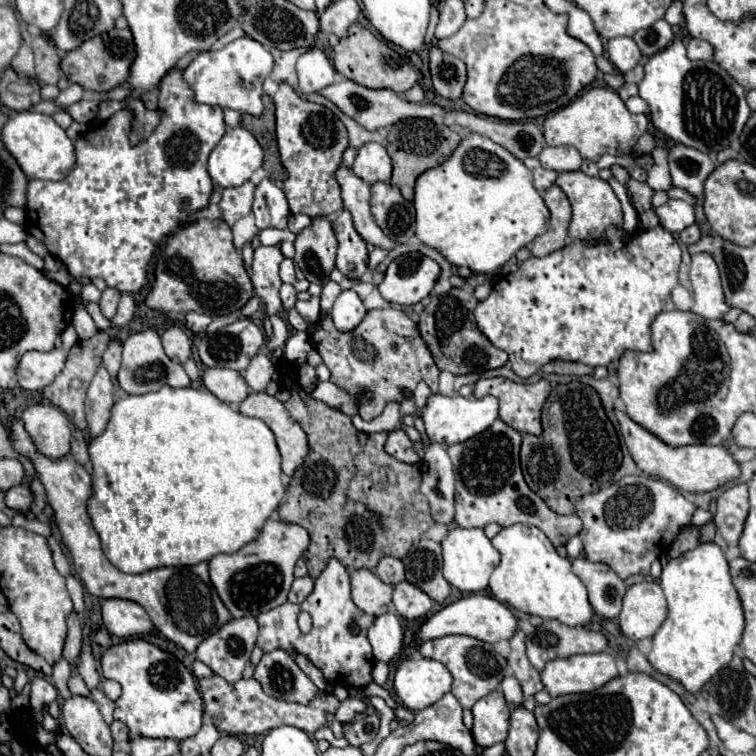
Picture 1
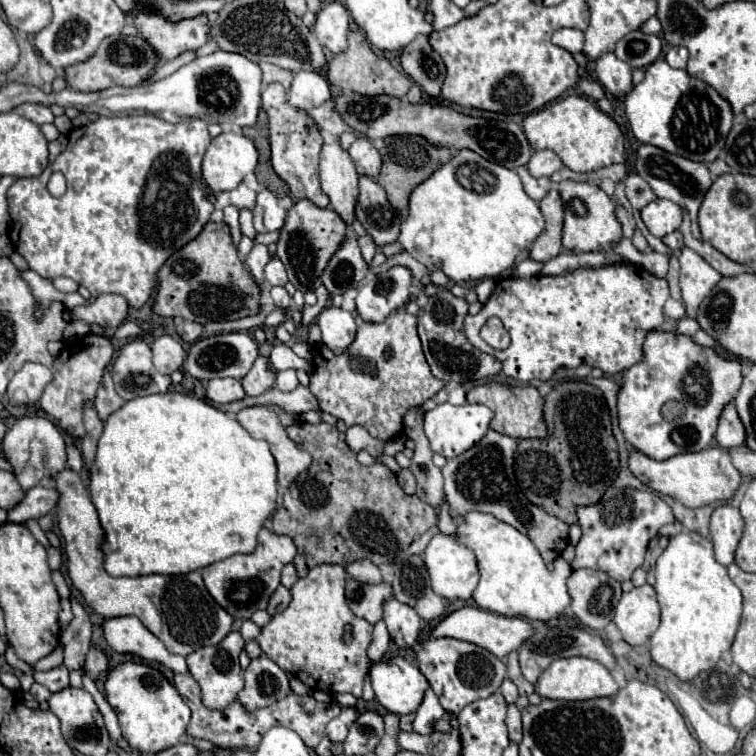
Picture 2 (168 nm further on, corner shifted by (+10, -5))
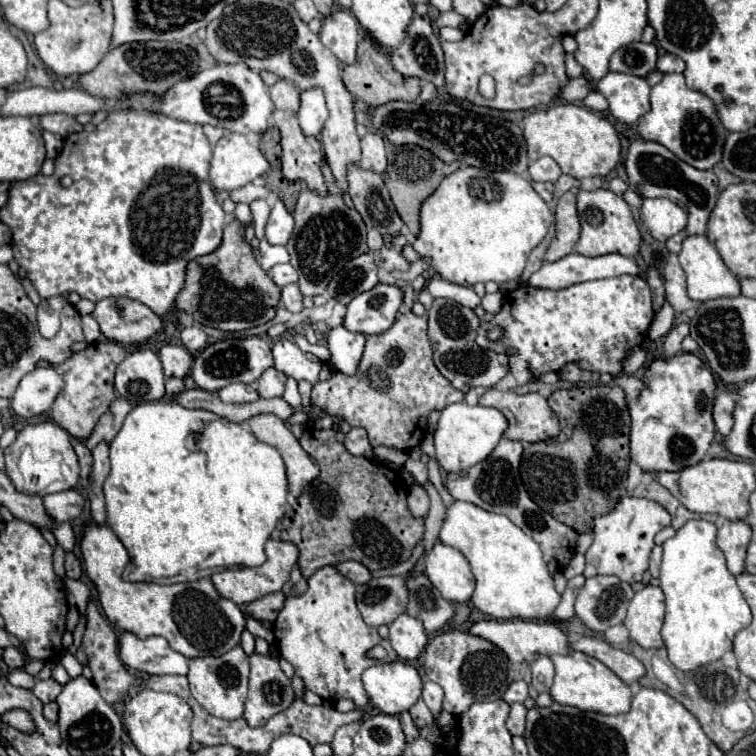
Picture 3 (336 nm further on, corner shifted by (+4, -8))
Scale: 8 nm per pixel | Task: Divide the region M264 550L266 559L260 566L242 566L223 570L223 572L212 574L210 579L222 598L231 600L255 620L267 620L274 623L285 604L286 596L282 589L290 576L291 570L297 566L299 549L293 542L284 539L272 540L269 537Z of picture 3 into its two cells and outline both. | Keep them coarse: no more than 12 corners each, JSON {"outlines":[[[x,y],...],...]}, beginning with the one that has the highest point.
{"outlines":[[[269,537],[260,566],[210,577],[217,593],[247,605],[282,591],[297,566],[293,542]],[[283,591],[263,596],[246,606],[255,620],[274,623],[283,609]]]}

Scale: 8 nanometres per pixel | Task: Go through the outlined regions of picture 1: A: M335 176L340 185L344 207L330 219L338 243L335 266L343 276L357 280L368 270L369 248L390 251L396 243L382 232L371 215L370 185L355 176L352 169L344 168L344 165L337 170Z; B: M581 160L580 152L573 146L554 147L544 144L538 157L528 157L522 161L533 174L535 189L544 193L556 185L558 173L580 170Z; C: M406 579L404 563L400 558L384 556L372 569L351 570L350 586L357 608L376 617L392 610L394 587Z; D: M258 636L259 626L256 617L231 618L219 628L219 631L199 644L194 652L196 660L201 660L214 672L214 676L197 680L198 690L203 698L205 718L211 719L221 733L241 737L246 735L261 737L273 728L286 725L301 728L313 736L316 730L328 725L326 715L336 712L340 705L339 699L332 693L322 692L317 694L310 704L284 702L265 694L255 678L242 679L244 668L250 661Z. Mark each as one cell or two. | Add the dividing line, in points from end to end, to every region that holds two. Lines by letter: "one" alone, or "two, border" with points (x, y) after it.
A: two, border (343, 209), (350, 214), (354, 229), (369, 247)
B: two, border (538, 157), (537, 159), (544, 167), (553, 169), (557, 173)
C: two, border (373, 570), (381, 580), (393, 587)
D: two, border (214, 675), (220, 675), (228, 682), (241, 679)

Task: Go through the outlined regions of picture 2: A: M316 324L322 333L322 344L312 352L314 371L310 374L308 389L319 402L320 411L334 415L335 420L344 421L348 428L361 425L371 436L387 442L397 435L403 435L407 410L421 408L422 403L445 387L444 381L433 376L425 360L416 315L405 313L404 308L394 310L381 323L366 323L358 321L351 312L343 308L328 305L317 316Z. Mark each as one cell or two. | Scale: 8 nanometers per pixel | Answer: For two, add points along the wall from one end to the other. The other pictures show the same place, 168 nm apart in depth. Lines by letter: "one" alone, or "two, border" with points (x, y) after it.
A: two, border (359, 321), (352, 343), (342, 353), (334, 353), (322, 344)

